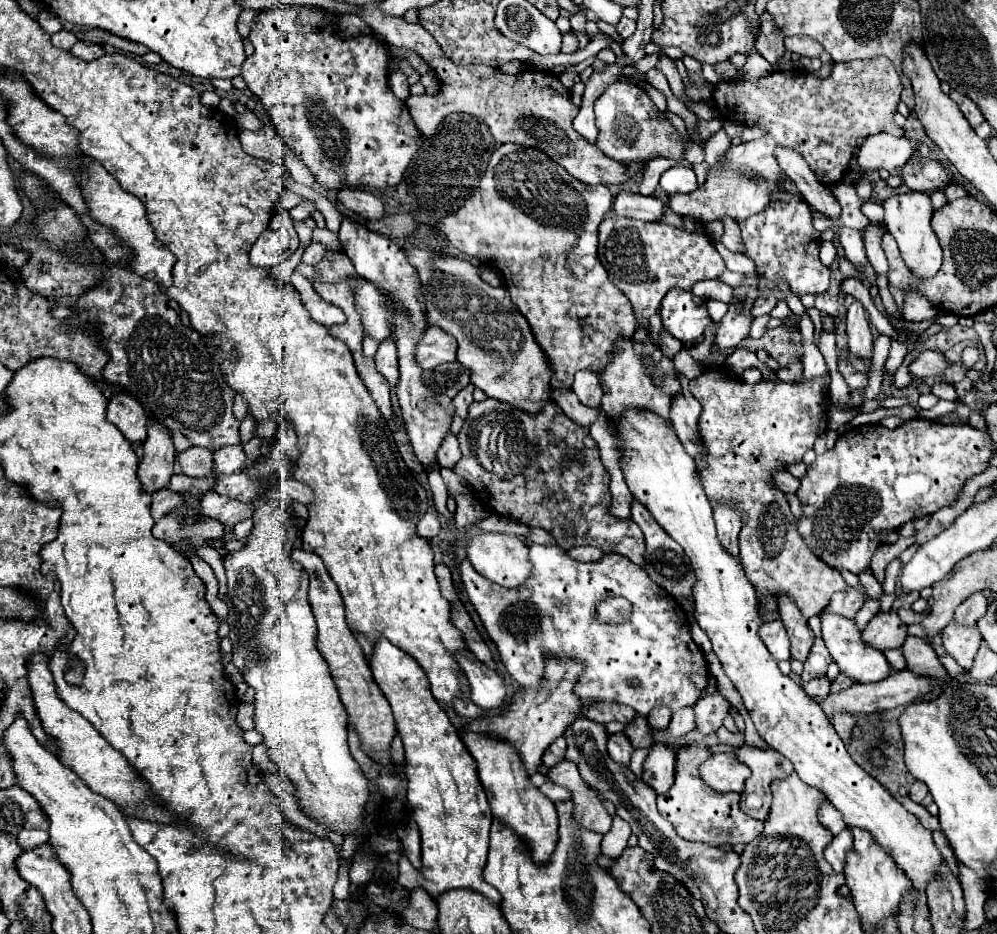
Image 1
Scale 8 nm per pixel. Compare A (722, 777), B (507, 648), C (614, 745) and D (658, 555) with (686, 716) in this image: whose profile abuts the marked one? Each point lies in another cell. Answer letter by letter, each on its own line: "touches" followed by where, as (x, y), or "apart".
A: apart
B: touches (681, 709)
C: apart
D: apart

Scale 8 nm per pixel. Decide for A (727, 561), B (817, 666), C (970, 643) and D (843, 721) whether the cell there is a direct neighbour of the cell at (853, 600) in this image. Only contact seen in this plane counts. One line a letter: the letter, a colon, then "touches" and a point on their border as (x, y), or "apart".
A: apart
B: apart
C: apart
D: apart

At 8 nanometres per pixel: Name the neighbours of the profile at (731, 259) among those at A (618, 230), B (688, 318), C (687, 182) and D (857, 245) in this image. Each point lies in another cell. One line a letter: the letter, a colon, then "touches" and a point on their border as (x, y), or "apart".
A: touches (720, 254)
B: apart
C: apart
D: apart

